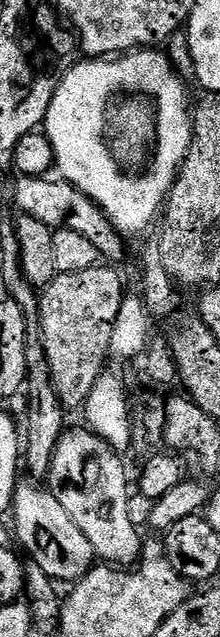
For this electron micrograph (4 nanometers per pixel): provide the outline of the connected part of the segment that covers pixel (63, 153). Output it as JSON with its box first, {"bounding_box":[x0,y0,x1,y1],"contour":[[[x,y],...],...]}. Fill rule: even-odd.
{"bounding_box":[45,49,193,237],"contour":[[[159,49],[128,51],[126,55],[105,59],[88,58],[71,68],[53,97],[53,105],[49,105],[45,134],[55,154],[58,174],[95,202],[124,237],[141,234],[160,218],[191,149],[193,99],[191,103],[183,81],[184,76]]]}

